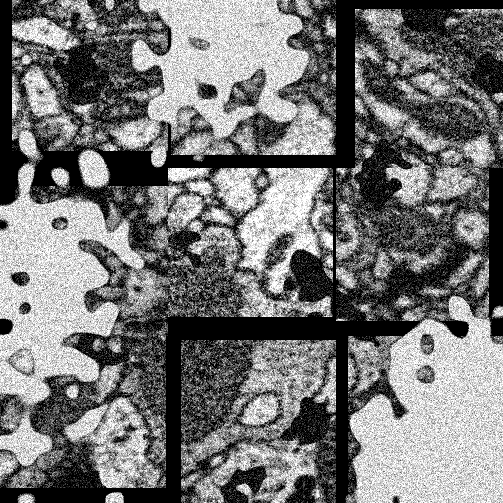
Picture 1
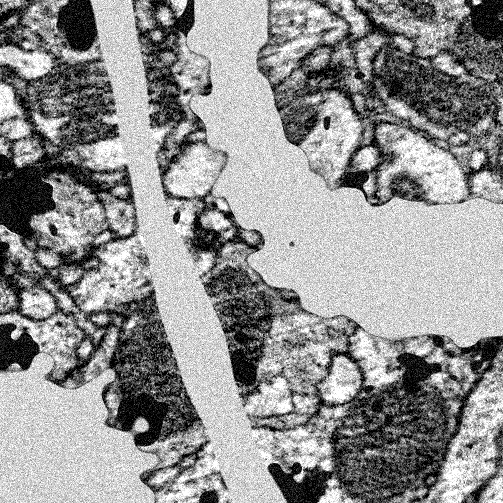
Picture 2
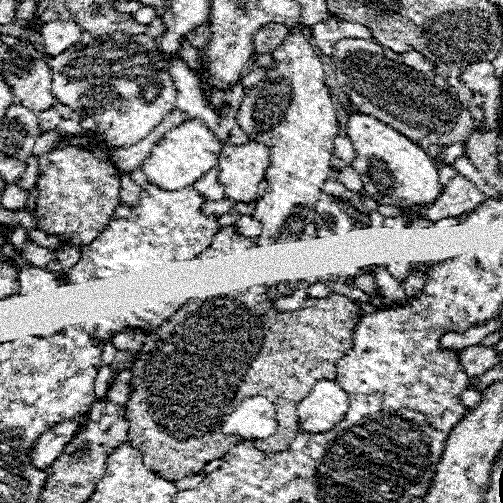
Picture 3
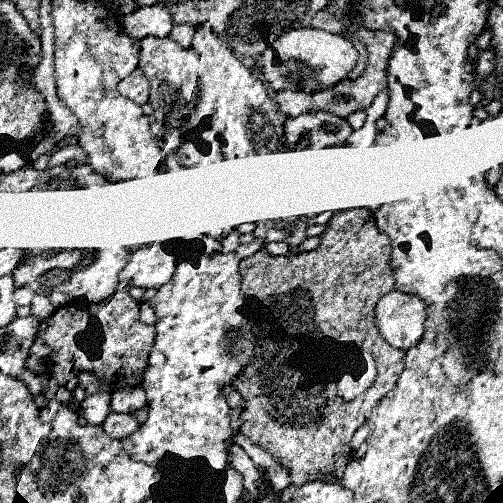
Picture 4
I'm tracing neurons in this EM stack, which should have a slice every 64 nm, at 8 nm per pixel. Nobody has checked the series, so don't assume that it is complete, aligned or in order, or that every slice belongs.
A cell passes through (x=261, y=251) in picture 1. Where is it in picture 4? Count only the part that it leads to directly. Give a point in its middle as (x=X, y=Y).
(x=210, y=84)

